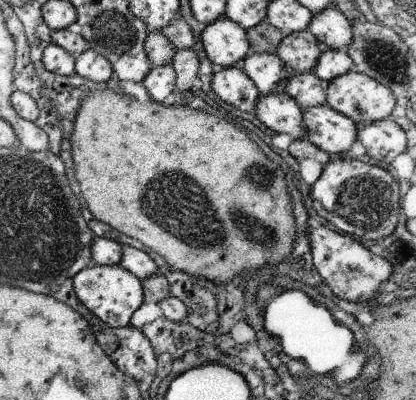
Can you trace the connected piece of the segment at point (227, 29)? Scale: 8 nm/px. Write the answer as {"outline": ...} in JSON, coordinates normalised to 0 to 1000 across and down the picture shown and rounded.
{"outline":[[[531,43],[498,63],[483,83],[483,103],[498,148],[526,173],[579,168],[579,153],[603,133],[589,73],[550,43]]]}

